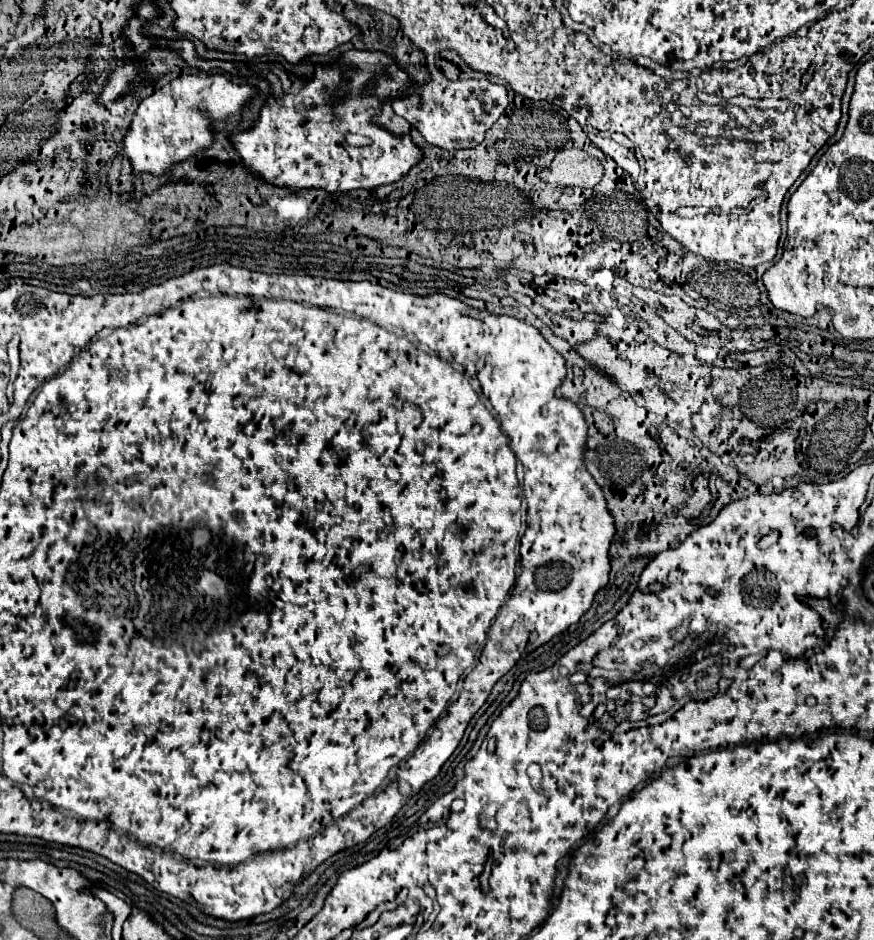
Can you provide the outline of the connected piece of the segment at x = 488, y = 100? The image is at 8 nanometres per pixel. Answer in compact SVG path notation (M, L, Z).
M440 70L430 84L420 86L406 98L396 98L392 108L398 116L406 118L414 128L420 130L426 142L446 148L474 148L484 140L486 130L500 118L508 106L508 92L504 86L492 84L486 78L480 80L448 80Z

